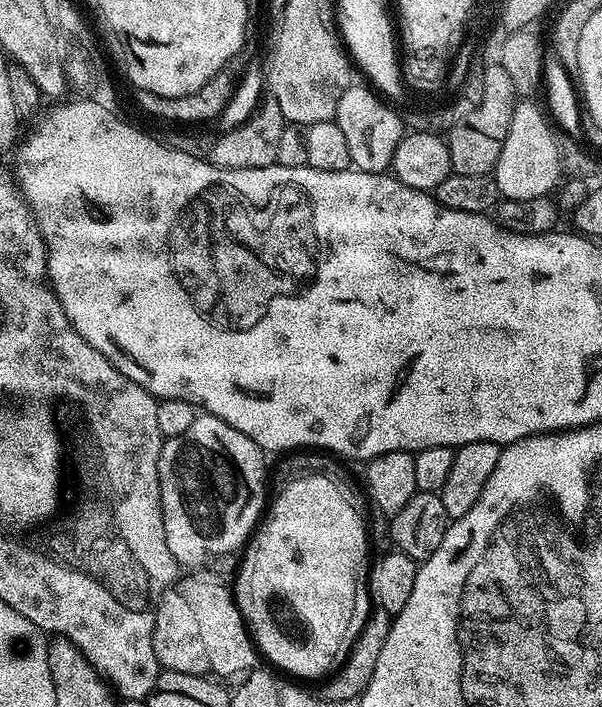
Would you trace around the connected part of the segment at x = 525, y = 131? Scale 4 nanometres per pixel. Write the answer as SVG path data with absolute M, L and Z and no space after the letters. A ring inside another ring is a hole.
M536 102L517 103L510 118L510 130L502 146L502 154L496 163L496 185L501 197L506 200L525 200L555 193L562 180L557 133L552 133L554 128L545 109L532 103Z

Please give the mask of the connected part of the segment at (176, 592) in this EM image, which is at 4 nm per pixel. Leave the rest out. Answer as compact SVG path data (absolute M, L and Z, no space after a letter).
M201 574L201 576L186 576L175 586L167 588L160 595L160 602L156 606L156 621L152 630L152 642L154 644L154 654L158 658L161 669L209 678L224 678L220 676L236 675L236 677L239 677L241 674L253 671L258 664L258 652L253 645L251 636L248 634L248 625L244 623L240 608L236 605L233 589L229 585L220 584L204 574Z

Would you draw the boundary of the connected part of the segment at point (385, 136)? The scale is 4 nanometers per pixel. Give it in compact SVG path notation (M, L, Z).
M353 82L342 98L338 98L336 125L346 137L355 171L387 173L392 167L394 150L398 150L398 142L406 134L406 124L401 113L391 108L391 103L381 99L371 87L365 87L360 82Z

